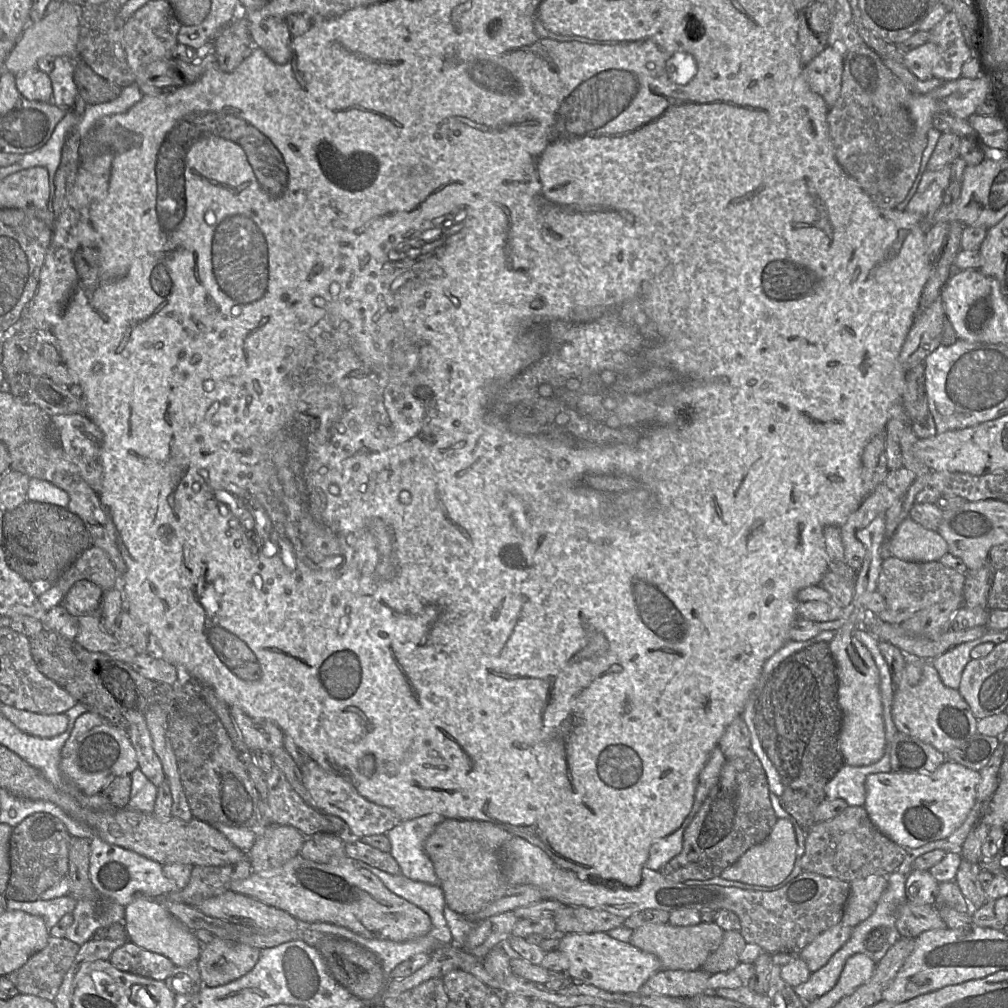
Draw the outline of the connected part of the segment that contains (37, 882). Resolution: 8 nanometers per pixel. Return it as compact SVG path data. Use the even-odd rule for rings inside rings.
M48 813L32 814L15 826L10 838L10 878L4 897L19 902L37 901L42 893L65 877L69 868L70 838L64 824Z

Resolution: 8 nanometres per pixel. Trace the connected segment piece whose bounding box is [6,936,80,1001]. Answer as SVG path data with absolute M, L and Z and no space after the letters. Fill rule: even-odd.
M50 936L47 946L6 977L20 994L53 1001L74 963L80 945L65 937Z

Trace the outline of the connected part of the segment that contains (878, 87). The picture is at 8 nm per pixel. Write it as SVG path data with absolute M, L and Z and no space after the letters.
M865 43L851 48L843 55L840 96L827 114L829 135L838 163L881 209L896 209L906 199L927 146L926 133L918 132L909 115L912 96L913 93L884 64L879 54Z

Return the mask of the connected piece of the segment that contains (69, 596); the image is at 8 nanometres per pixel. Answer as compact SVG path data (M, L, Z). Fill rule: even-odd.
M89 580L75 582L63 597L61 605L75 617L97 611L103 598L103 591Z

